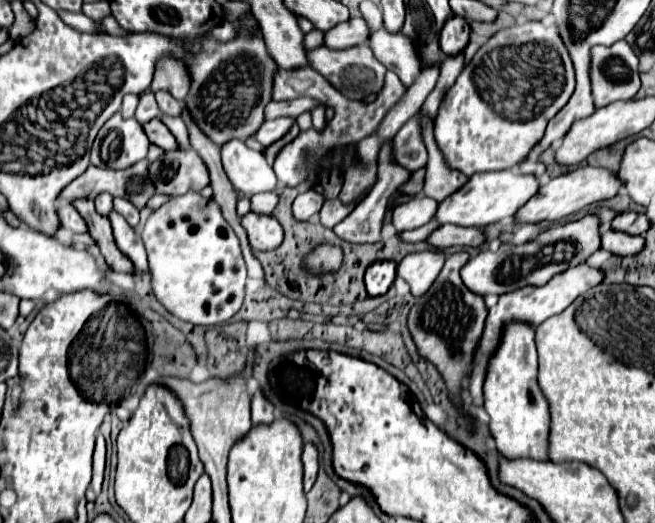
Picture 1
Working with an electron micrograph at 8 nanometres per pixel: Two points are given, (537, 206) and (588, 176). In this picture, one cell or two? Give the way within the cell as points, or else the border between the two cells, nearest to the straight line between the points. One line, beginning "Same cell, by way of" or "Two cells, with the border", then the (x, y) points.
Same cell, by way of (567, 200)

